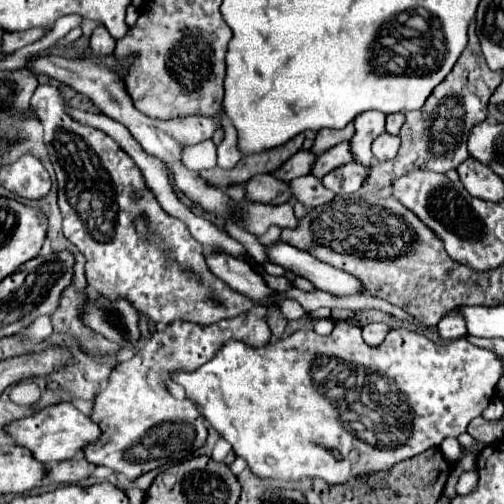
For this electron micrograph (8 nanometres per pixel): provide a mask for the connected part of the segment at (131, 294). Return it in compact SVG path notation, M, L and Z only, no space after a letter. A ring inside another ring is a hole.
M48 84L38 86L32 96L36 116L44 126L44 144L58 178L58 206L64 216L64 236L84 254L86 280L96 292L106 294L106 298L128 298L134 308L148 314L148 318L158 324L188 320L206 326L248 312L252 306L269 307L285 298L300 302L306 312L318 310L322 306L330 310L376 308L402 320L412 318L402 308L366 292L358 296L354 294L336 298L320 290L304 292L290 288L263 302L250 300L248 296L234 292L208 270L202 254L204 248L192 238L186 224L160 208L154 192L146 186L142 170L132 162L132 158L102 130L72 120L60 108L64 104L66 100L62 98L60 90ZM128 198L134 204L134 212L128 212ZM138 216L148 218L148 226L152 228L154 238L144 240L136 232L134 220Z

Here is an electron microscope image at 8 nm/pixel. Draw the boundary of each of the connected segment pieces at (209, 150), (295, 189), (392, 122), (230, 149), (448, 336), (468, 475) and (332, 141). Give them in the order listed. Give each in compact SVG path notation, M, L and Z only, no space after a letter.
M204 140L204 142L184 148L182 150L182 164L194 172L214 168L216 166L216 146L210 140Z
M308 174L302 178L296 178L294 182L290 182L292 194L296 200L300 200L306 208L314 208L314 206L322 206L326 202L330 202L336 194L330 192L328 188L322 186L322 180Z
M400 112L386 116L386 132L398 134L400 128L402 128L402 124L404 124L404 114L400 114Z
M224 120L222 130L224 130L224 140L218 146L218 166L228 170L228 168L234 168L238 164L242 154L236 148L236 130L234 130L234 126L228 120Z
M448 314L438 322L438 334L444 340L456 340L466 336L466 322L458 318L458 314Z
M462 472L460 478L458 478L458 484L456 484L456 494L470 494L470 490L474 490L478 482L478 476L476 472Z
M348 124L346 128L342 130L320 130L316 140L314 140L314 146L312 146L312 152L314 154L324 154L326 150L330 150L332 146L344 142L344 140L350 140L354 136L354 124Z

